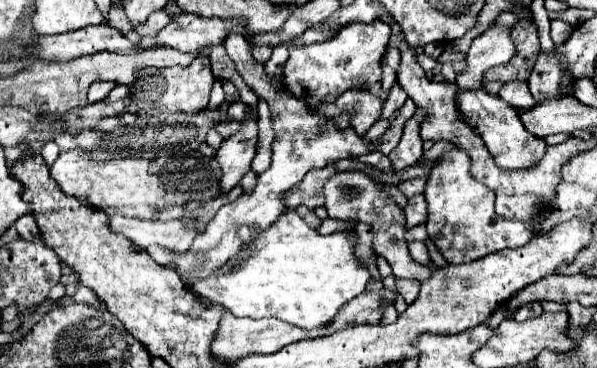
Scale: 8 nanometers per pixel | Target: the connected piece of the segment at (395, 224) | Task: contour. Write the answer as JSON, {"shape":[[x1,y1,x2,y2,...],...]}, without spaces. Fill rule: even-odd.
{"shape":[[337,173,335,177,331,177,331,181,327,181,325,189,325,207,329,211,329,217,333,219,343,219,343,221,365,221,369,225,373,225,373,249,377,255,385,257,387,263,393,269,395,277,403,277,403,279,415,279,419,283,427,281,433,273,431,267,425,267,421,263,415,263,413,257,409,255,407,249,407,241,405,241,405,215,403,209,395,203,395,199,391,195,387,195,383,191,383,187,379,183,373,183,371,177,363,175,363,173],[341,187,349,187,351,199,345,199,345,191]]}

